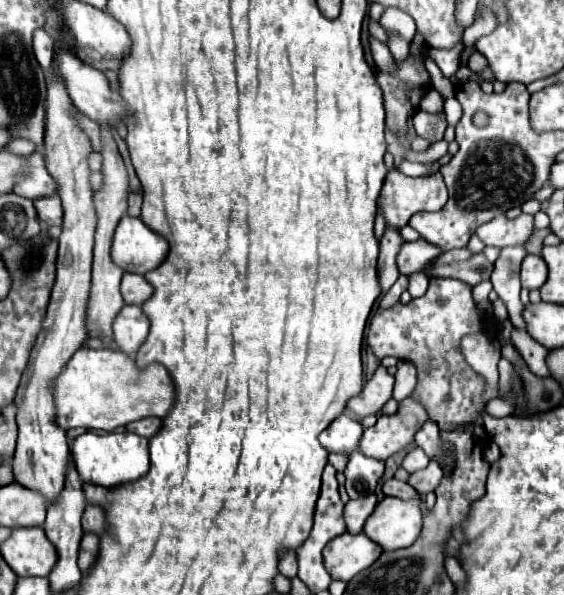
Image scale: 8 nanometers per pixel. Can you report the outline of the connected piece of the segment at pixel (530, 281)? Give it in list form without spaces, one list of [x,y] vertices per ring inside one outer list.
[[[528,254],[522,262],[522,274],[520,274],[522,288],[526,288],[526,290],[540,288],[546,282],[546,274],[548,274],[548,270],[546,270],[546,262],[542,260],[542,256]]]

